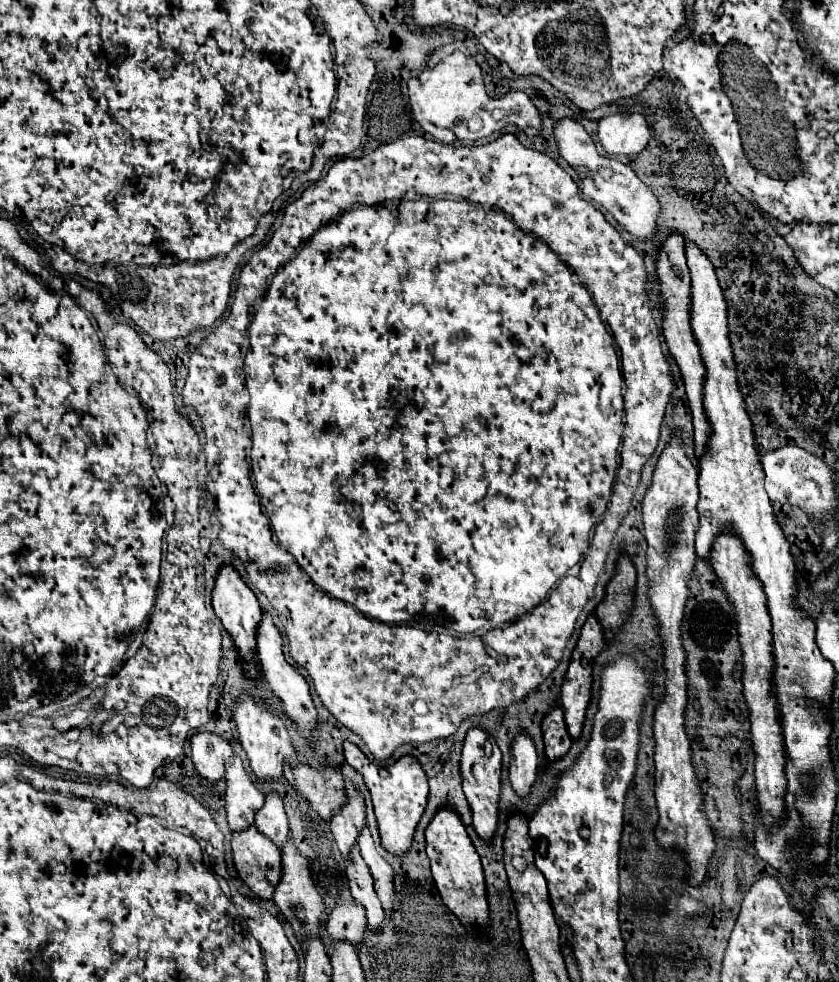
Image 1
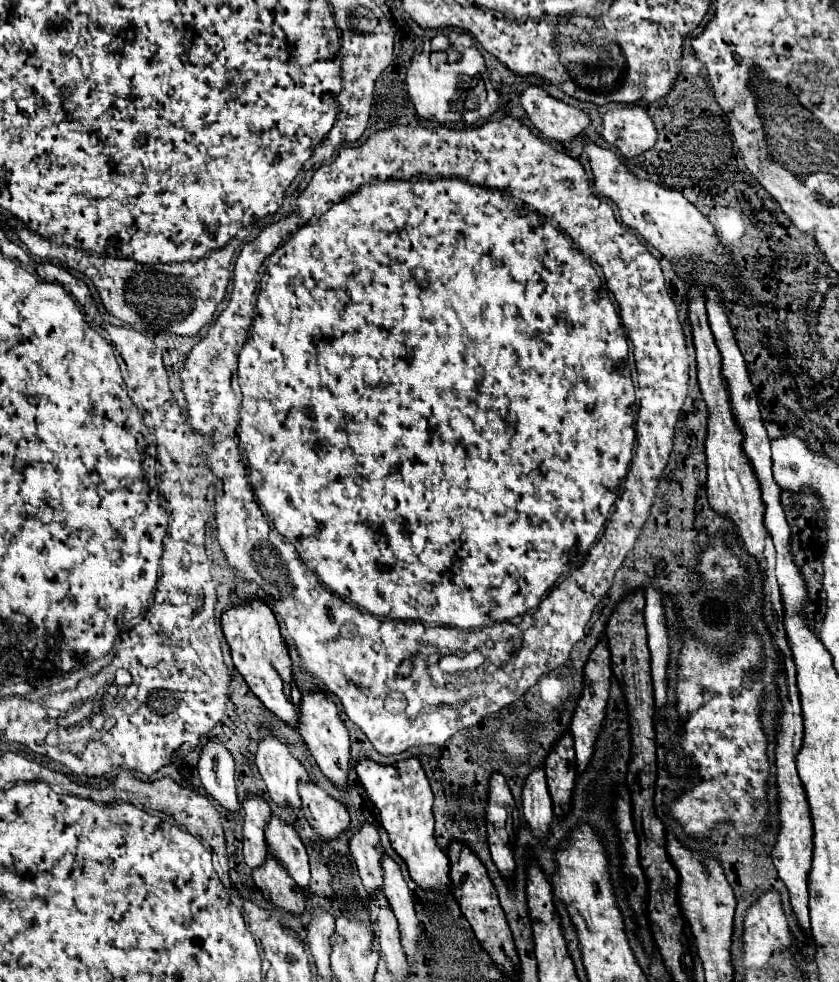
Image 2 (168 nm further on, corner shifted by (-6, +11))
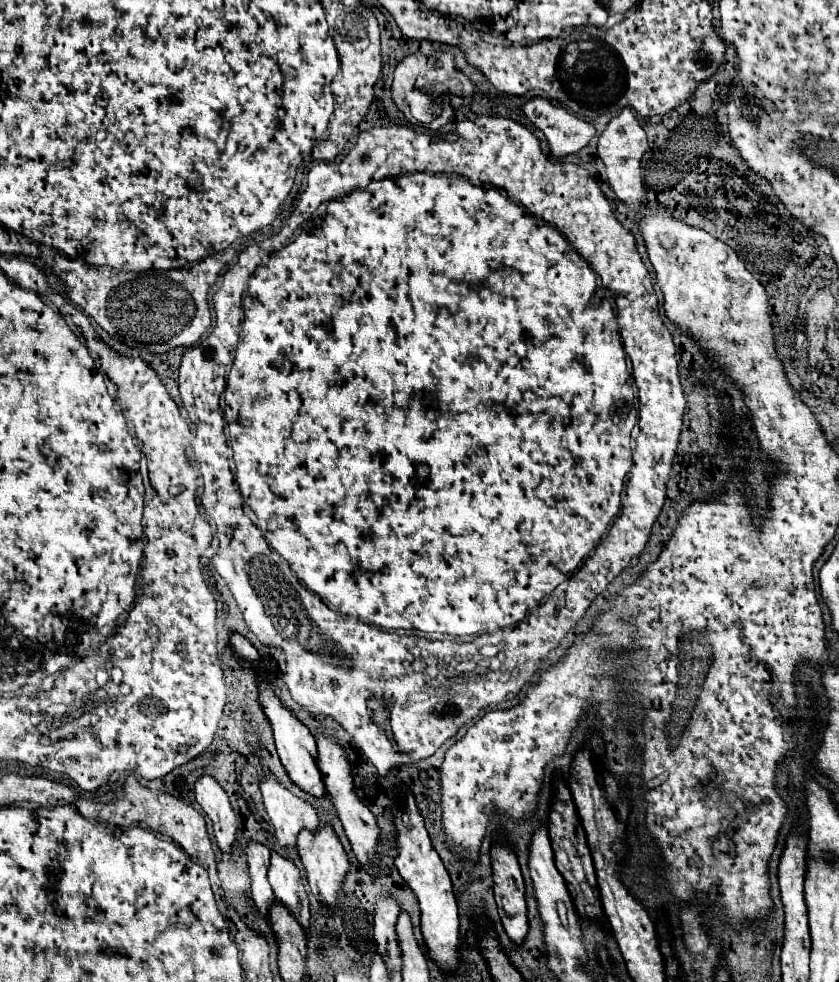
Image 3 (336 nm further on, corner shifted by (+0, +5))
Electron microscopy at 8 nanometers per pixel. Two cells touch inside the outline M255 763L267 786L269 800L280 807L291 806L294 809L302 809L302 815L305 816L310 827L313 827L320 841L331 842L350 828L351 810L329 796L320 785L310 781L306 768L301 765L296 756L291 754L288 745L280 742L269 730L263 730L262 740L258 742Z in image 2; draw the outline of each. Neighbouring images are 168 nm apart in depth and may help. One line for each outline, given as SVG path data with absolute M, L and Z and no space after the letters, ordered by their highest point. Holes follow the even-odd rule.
M263 730L262 740L258 742L255 763L257 768L259 768L263 782L267 786L266 789L269 794L269 800L280 807L291 806L291 808L294 809L302 809L298 787L300 787L300 783L310 782L310 778L306 768L301 765L301 762L297 760L296 756L291 754L288 745L284 742L280 742L271 731Z
M300 783L298 794L301 799L302 815L323 842L331 842L350 828L352 812L344 804L329 796L320 785Z

